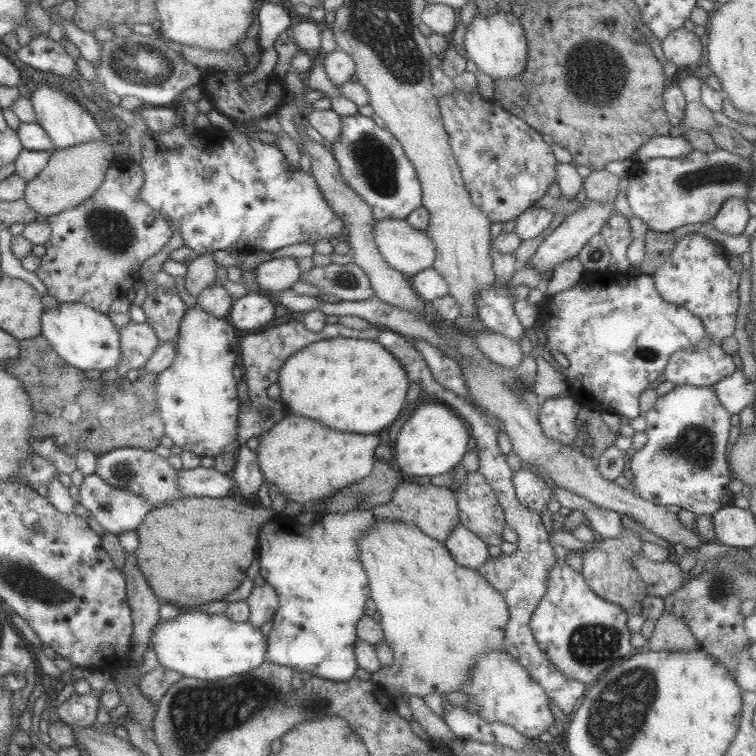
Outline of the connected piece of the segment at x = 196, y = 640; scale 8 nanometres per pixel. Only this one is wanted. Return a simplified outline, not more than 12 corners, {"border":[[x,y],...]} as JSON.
{"border":[[182,609],[153,628],[162,666],[198,680],[258,668],[248,621]]}

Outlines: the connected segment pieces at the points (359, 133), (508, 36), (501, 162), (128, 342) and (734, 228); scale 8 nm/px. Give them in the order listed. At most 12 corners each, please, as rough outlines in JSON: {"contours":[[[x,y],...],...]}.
{"contours":[[[342,117],[333,148],[375,219],[423,204],[401,142],[372,117]],[[512,12],[476,14],[464,55],[493,80],[524,73],[527,39]],[[477,88],[439,97],[473,203],[515,220],[559,163]],[[132,320],[119,328],[117,374],[141,369],[158,348],[155,330]],[[730,197],[710,221],[727,235],[743,234],[750,218],[745,199]]]}

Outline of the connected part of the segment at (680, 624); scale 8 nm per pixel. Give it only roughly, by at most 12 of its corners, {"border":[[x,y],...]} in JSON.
{"border":[[662,614],[649,640],[652,651],[690,652],[697,640],[685,622]]}

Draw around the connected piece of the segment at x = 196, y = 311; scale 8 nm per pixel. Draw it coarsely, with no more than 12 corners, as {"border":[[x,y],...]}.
{"border":[[198,303],[155,399],[174,444],[236,452],[235,326]]}

